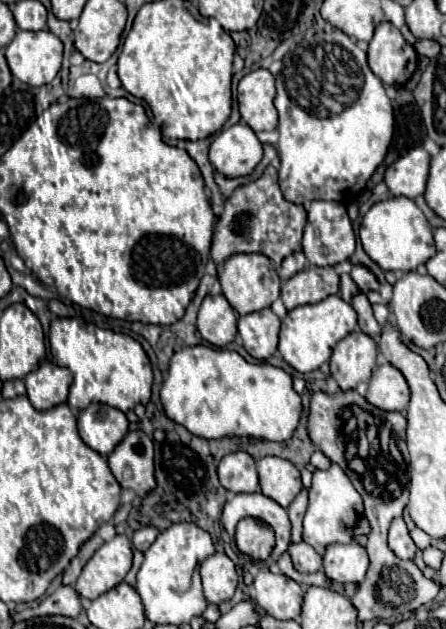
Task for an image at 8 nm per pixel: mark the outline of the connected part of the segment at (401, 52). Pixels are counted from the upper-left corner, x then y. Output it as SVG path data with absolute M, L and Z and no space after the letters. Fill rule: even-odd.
M380 23L368 45L368 65L372 73L384 85L400 87L412 77L408 61L418 61L414 47L404 41L394 25Z

